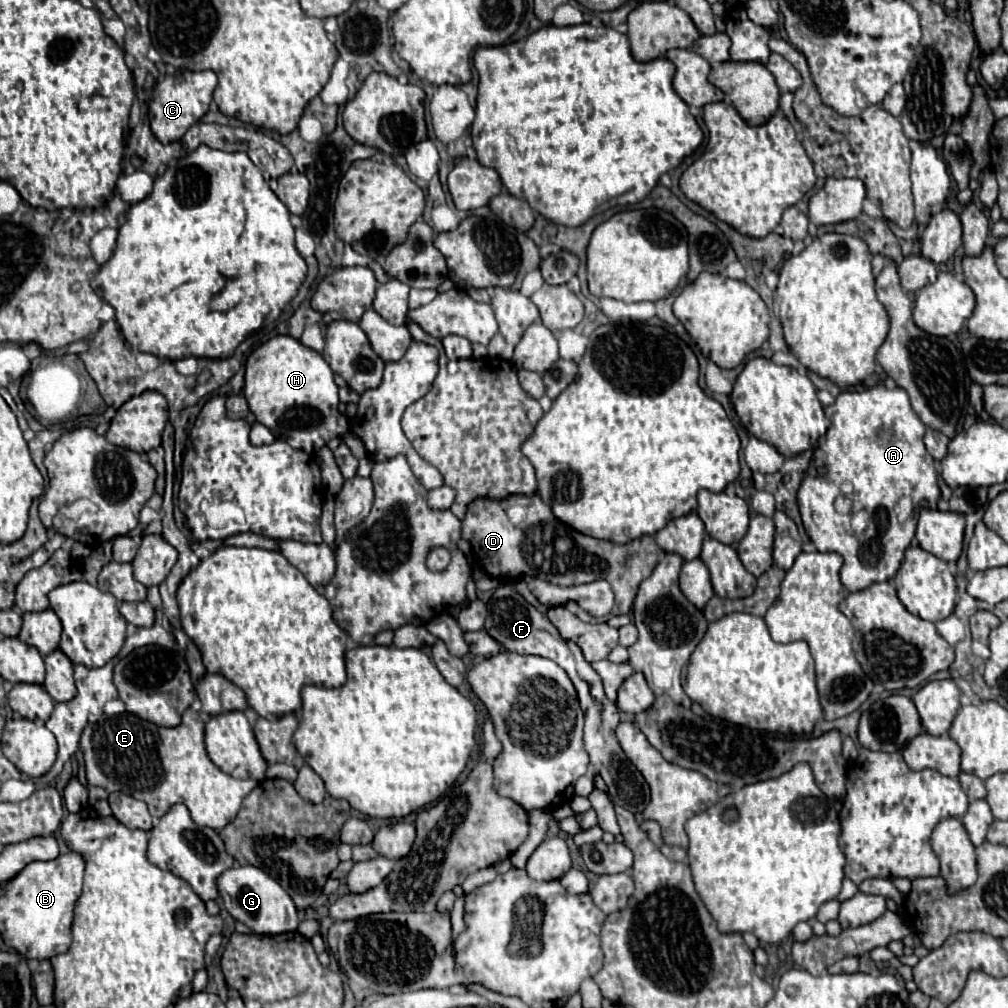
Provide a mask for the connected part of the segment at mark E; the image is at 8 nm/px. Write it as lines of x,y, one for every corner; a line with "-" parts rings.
193,709
183,713
183,723
177,727
159,727
131,713
101,717
97,723
89,723
81,737
87,785
141,799
149,805
153,817
163,817
171,805
183,803
199,827
219,831
237,817
243,799
257,787
257,781
235,779
223,773
209,759
203,733
205,723

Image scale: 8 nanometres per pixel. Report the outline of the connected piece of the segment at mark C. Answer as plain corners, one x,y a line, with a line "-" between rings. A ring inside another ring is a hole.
177,71
175,75
167,75
163,81
159,81
149,101
149,121
155,137
161,143
179,141
185,135
185,131
209,111
215,87
217,75
213,71

